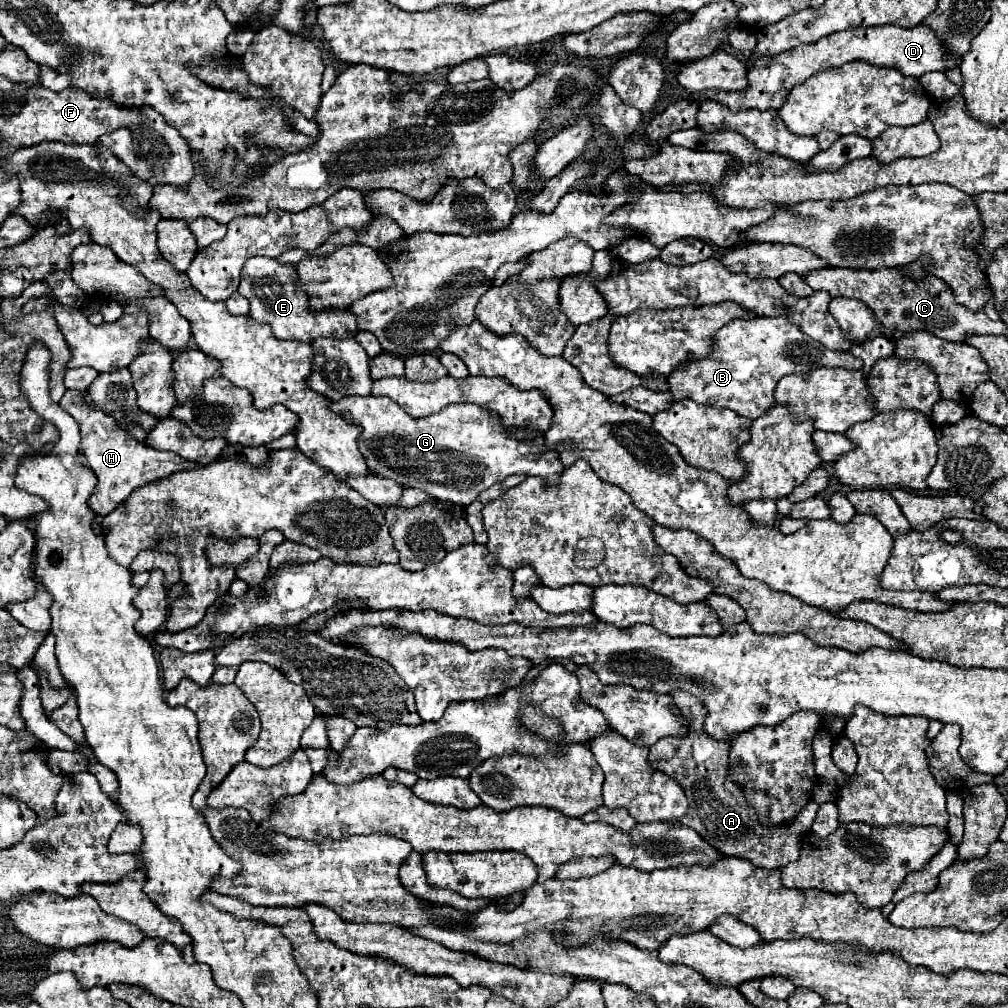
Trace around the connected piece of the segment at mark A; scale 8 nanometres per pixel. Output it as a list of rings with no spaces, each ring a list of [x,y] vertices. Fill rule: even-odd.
[[[681,690],[671,692],[673,704],[677,706],[679,714],[683,718],[689,718],[687,736],[683,738],[661,738],[661,742],[651,746],[651,762],[657,764],[665,774],[669,774],[685,792],[689,800],[689,810],[679,820],[669,820],[671,826],[687,826],[693,828],[703,840],[707,840],[715,850],[721,850],[723,856],[739,856],[745,860],[751,860],[753,864],[761,868],[783,868],[791,862],[797,862],[801,852],[801,838],[811,830],[811,824],[817,814],[817,802],[809,800],[809,806],[805,806],[793,822],[787,826],[767,826],[759,822],[757,812],[747,802],[745,794],[735,786],[735,782],[729,778],[729,750],[731,742],[737,736],[729,736],[725,740],[717,740],[703,730],[703,720],[707,716],[707,708],[703,702],[693,696],[685,694]]]

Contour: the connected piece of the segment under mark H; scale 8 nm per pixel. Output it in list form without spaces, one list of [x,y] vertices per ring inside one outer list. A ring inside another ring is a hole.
[[[67,390],[59,402],[59,406],[69,412],[77,424],[79,424],[79,432],[81,432],[81,442],[79,442],[79,450],[85,456],[85,464],[93,470],[93,474],[97,476],[97,484],[93,488],[93,494],[89,496],[87,504],[89,508],[99,514],[99,516],[107,516],[113,508],[117,508],[135,488],[145,486],[147,482],[155,482],[161,480],[173,472],[179,470],[189,470],[189,468],[197,468],[199,464],[183,460],[181,456],[173,454],[173,452],[161,452],[155,450],[151,446],[143,446],[137,440],[129,438],[129,434],[125,434],[125,430],[121,430],[117,426],[117,422],[113,420],[113,416],[105,414],[99,408],[93,408],[93,400],[89,398],[87,392],[75,392],[75,390]]]

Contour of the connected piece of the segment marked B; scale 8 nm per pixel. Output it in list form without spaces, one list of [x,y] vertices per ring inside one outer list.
[[[753,318],[753,320],[731,320],[727,322],[723,328],[719,328],[713,336],[713,346],[711,352],[701,358],[701,360],[689,360],[687,366],[677,368],[669,374],[669,392],[675,400],[683,400],[689,398],[697,404],[707,404],[707,406],[715,406],[715,408],[729,408],[733,412],[737,412],[739,416],[745,418],[759,418],[763,416],[767,410],[771,410],[775,406],[775,386],[781,380],[781,376],[787,374],[799,374],[799,372],[809,372],[813,368],[819,366],[829,366],[829,368],[847,368],[847,370],[859,370],[863,366],[863,362],[855,356],[851,356],[849,352],[841,352],[841,350],[829,350],[823,344],[819,344],[817,340],[807,338],[801,328],[797,324],[791,324],[787,318]]]

